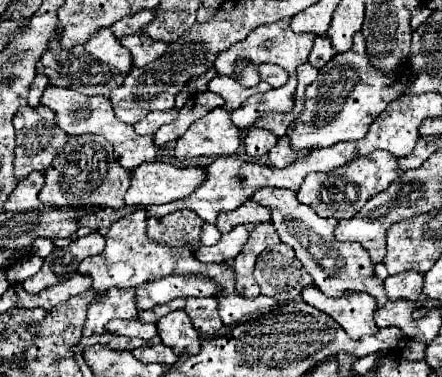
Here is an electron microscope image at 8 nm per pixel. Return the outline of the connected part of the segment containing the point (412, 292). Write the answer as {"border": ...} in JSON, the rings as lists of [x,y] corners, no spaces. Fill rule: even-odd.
{"border":[[[411,270],[409,274],[397,274],[385,280],[385,292],[391,302],[397,302],[401,298],[415,302],[421,290],[423,290],[423,274],[413,274]]]}

